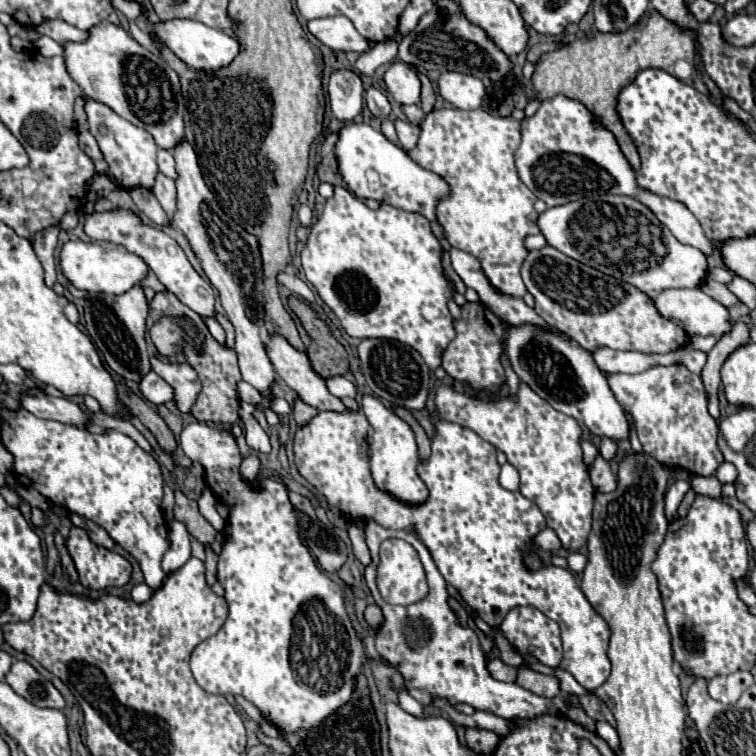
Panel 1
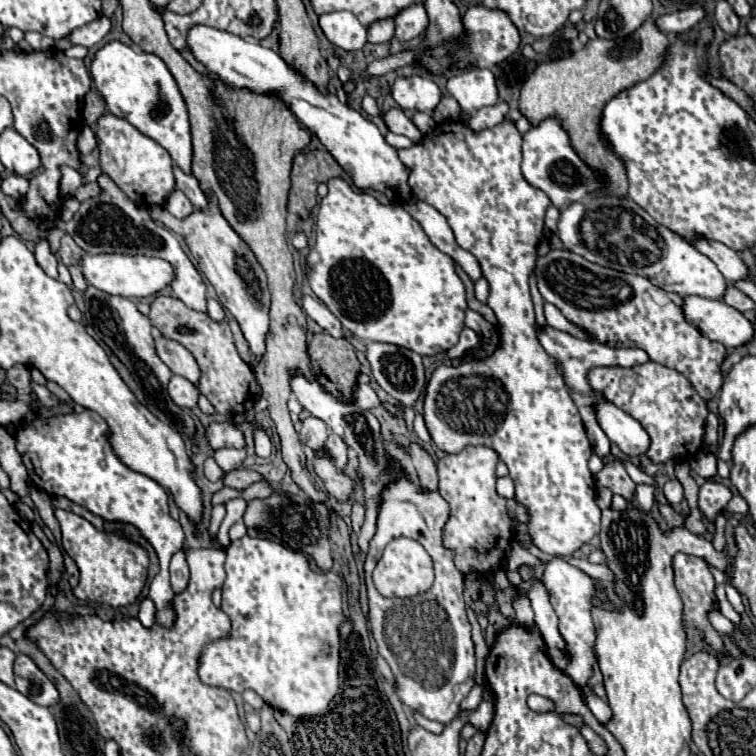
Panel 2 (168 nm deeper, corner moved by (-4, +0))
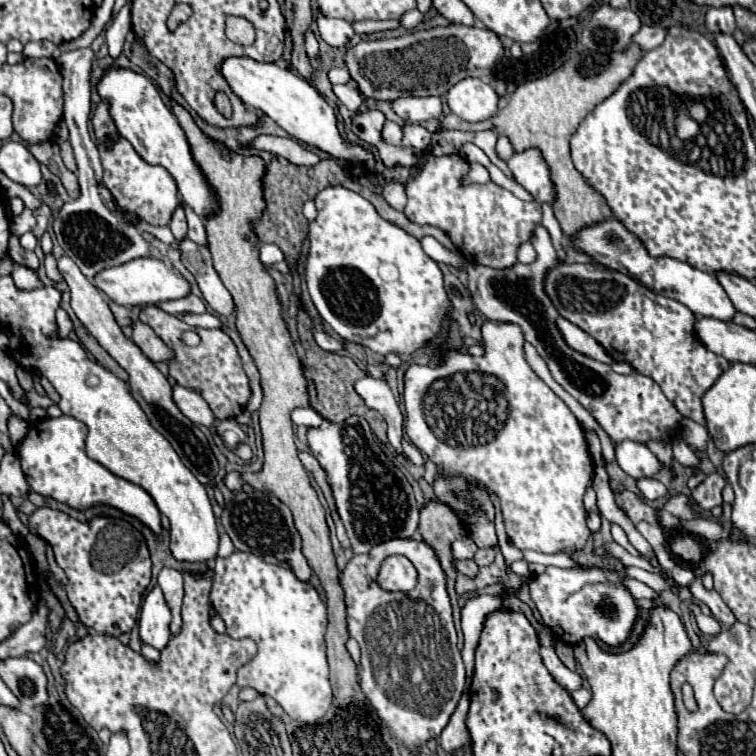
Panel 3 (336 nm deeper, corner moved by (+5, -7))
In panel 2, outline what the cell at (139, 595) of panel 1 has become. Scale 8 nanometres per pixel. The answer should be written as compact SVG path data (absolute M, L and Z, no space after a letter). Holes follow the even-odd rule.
M143 598L139 602L139 622L145 626L145 628L151 628L153 626L153 620L155 620L155 604L151 598Z

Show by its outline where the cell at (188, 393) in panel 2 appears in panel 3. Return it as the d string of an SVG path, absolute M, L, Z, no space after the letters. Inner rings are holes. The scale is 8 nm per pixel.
M182 385L174 387L174 401L180 407L180 411L196 425L210 427L216 421L216 417L212 413L212 409L208 407L208 403L198 393L194 393L194 391L190 391Z

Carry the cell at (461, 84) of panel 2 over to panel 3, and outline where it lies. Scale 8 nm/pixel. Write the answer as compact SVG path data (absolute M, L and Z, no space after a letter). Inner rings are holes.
M466 77L458 81L448 91L446 99L448 99L448 107L452 109L452 113L470 123L486 121L498 111L498 95L482 79Z

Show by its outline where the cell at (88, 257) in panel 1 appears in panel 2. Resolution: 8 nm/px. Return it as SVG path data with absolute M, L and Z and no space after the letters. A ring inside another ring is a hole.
M83 254L81 258L81 268L85 280L99 288L105 294L113 296L125 296L125 298L145 298L153 296L165 286L171 284L173 280L173 268L167 260L161 258L149 258L149 256L129 256L129 254L97 254L89 256Z

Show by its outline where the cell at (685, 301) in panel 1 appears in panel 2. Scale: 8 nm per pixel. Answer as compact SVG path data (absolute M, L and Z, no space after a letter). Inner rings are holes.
M685 296L681 310L689 324L699 328L709 340L723 344L727 350L737 348L753 338L753 324L723 300Z

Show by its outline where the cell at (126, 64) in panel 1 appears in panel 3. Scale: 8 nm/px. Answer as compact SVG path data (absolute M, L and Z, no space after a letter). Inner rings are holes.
M110 69L98 83L100 97L110 101L110 115L118 127L118 133L132 143L136 153L150 165L164 167L176 181L178 191L182 195L182 201L188 203L200 215L202 219L208 219L220 211L220 203L216 199L216 191L212 191L212 185L208 179L204 179L204 173L200 171L198 163L192 157L188 139L184 135L184 129L180 127L174 113L164 105L164 101L158 95L158 89L152 85L152 81L140 73L134 73L130 69Z

